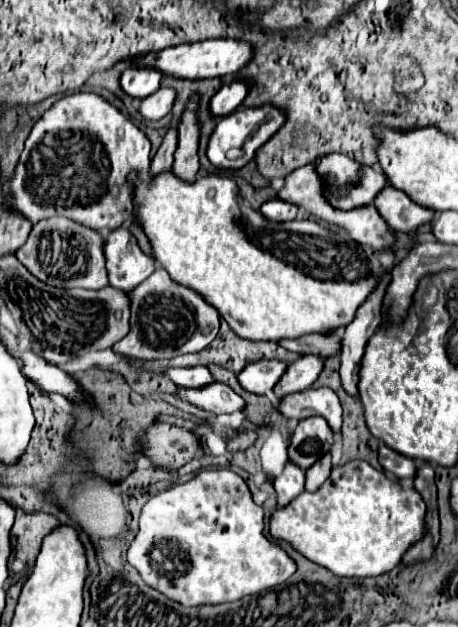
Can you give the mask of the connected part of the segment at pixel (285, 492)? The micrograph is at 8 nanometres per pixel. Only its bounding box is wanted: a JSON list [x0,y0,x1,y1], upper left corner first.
[274,463,306,507]

